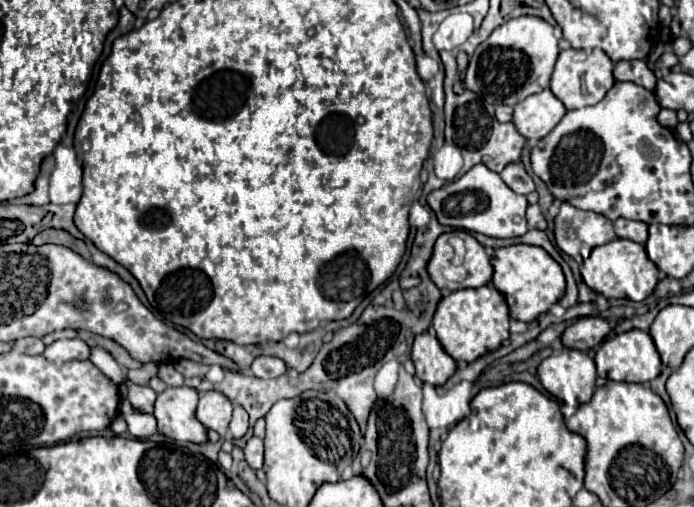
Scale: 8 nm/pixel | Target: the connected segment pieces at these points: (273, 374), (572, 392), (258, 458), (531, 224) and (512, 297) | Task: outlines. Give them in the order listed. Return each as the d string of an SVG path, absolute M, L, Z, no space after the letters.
M257 356L251 364L251 372L259 378L279 378L287 374L287 364L275 356Z
M563 350L559 354L553 354L553 356L545 358L539 364L537 374L539 374L539 380L541 380L543 388L551 396L555 396L561 402L569 404L569 406L563 405L561 407L561 413L565 419L571 417L576 412L577 406L589 402L591 396L593 396L593 392L595 392L595 378L597 378L595 376L595 362L593 362L591 356L587 356L581 350Z
M253 436L245 446L245 460L253 470L263 468L263 440Z
M535 204L535 206L528 206L527 208L527 224L528 229L533 230L545 230L547 228L547 222L541 214L541 208Z
M513 244L505 248L497 248L493 254L493 286L505 296L509 304L511 318L521 322L531 322L539 314L547 312L551 304L561 300L565 294L565 276L561 266L539 246Z

